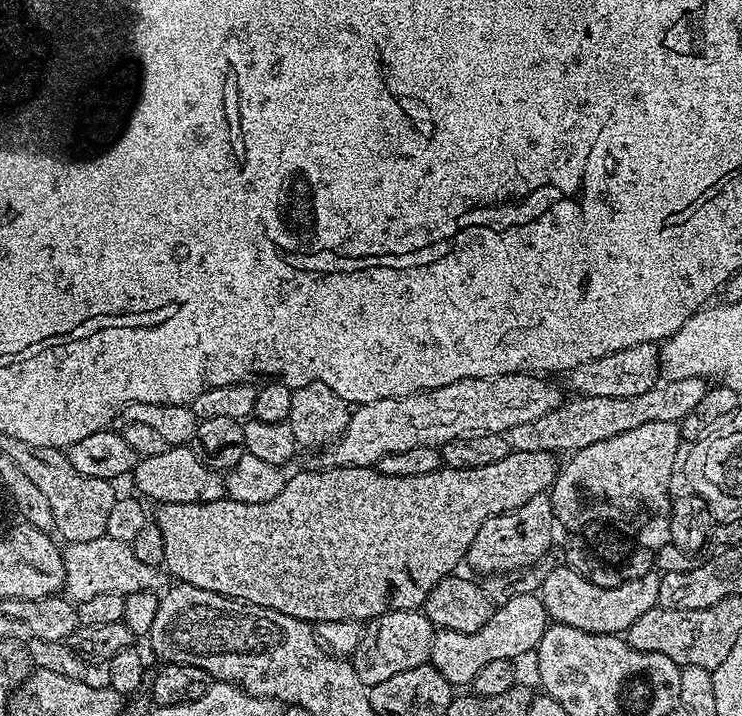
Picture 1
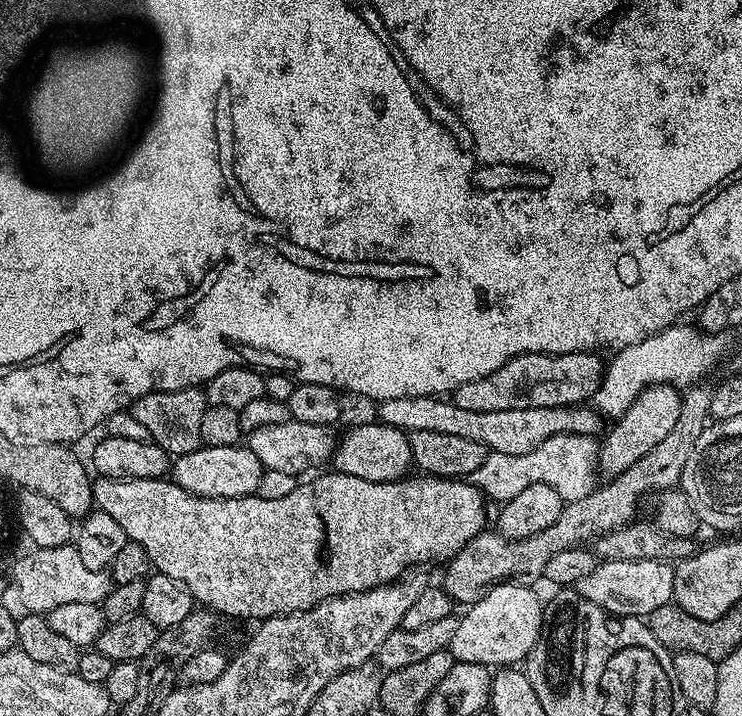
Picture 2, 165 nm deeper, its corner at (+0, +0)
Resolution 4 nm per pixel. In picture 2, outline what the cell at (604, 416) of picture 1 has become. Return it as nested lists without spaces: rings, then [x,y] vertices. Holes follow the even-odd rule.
[[[419,396],[418,398],[390,398],[379,401],[379,423],[389,424],[404,432],[414,430],[438,430],[438,434],[455,434],[461,438],[471,438],[474,442],[482,442],[489,452],[498,454],[530,454],[530,450],[538,450],[546,438],[554,438],[558,434],[582,434],[595,437],[600,428],[602,417],[595,407],[573,406],[571,408],[527,408],[526,410],[462,410],[462,406],[453,404],[451,399],[439,396]]]

